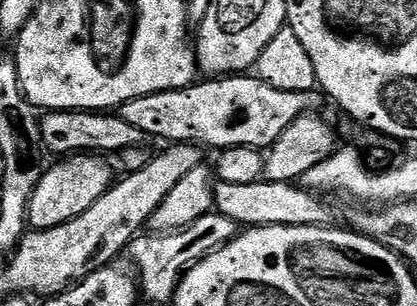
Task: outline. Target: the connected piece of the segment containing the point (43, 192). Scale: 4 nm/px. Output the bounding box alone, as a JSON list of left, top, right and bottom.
[27,154,112,229]

